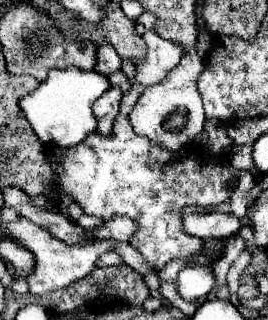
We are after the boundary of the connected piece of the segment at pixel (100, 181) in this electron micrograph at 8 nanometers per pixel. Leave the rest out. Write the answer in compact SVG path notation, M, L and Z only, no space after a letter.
M145 31L143 41L147 43L147 57L141 65L137 65L135 83L121 99L121 109L115 117L111 135L103 137L99 133L91 133L85 141L71 147L57 169L57 177L63 191L71 195L73 201L85 209L85 213L97 215L103 221L115 215L127 215L137 221L139 231L131 237L131 245L151 267L161 271L169 261L193 257L203 247L201 239L183 231L181 209L185 205L209 207L229 201L241 171L235 169L223 155L219 157L205 153L201 147L185 147L185 151L173 153L169 149L161 149L161 145L151 145L147 137L133 131L129 111L133 109L137 97L145 87L163 81L183 55L183 49L177 43L161 39L155 31Z

